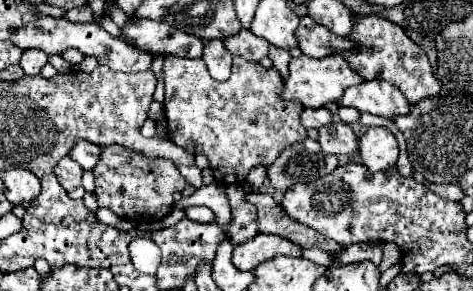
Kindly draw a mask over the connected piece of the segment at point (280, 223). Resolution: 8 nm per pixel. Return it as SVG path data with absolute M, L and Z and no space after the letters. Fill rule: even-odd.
M250 193L250 195L246 195L246 201L254 203L258 209L260 233L274 233L274 235L286 237L302 247L318 247L328 253L336 253L336 249L344 249L340 243L316 233L312 227L306 227L306 225L290 219L284 213L284 209L274 203L274 199L270 195Z

